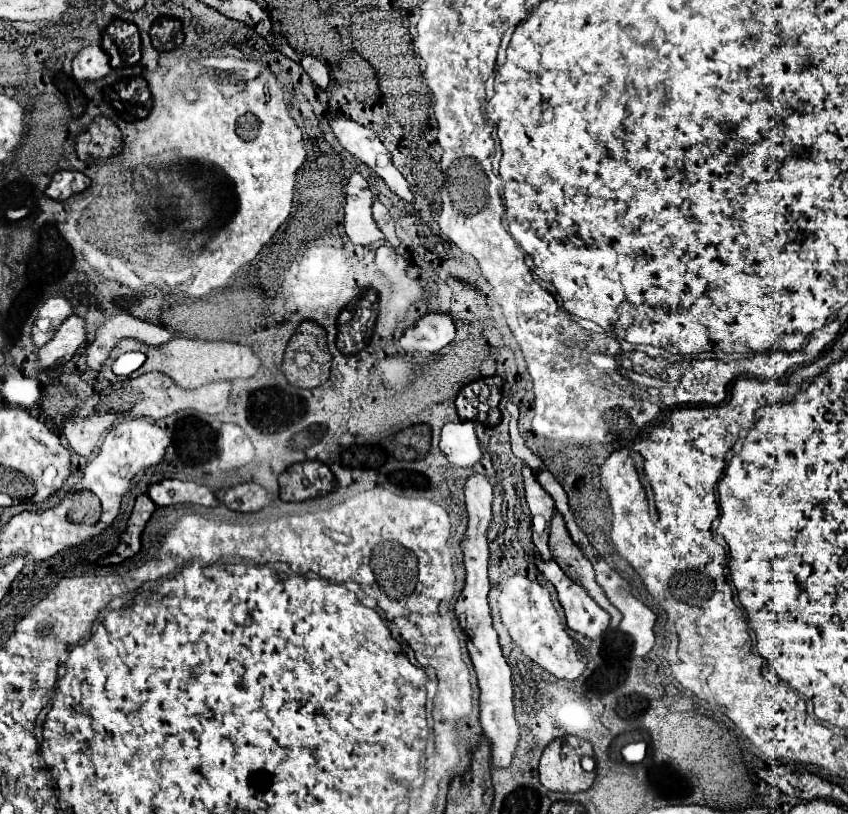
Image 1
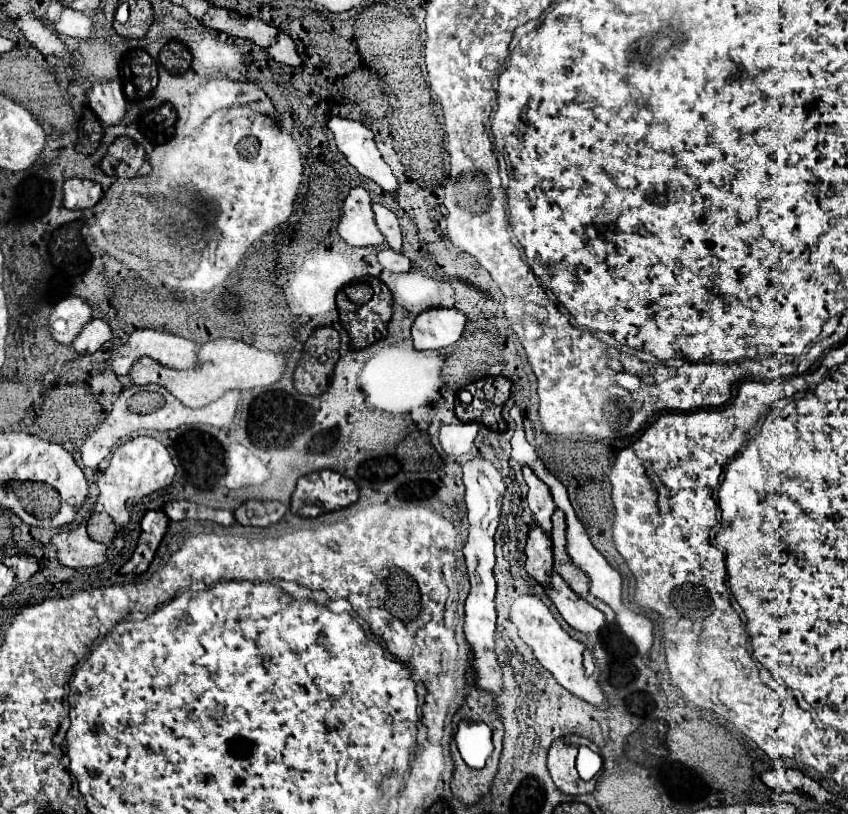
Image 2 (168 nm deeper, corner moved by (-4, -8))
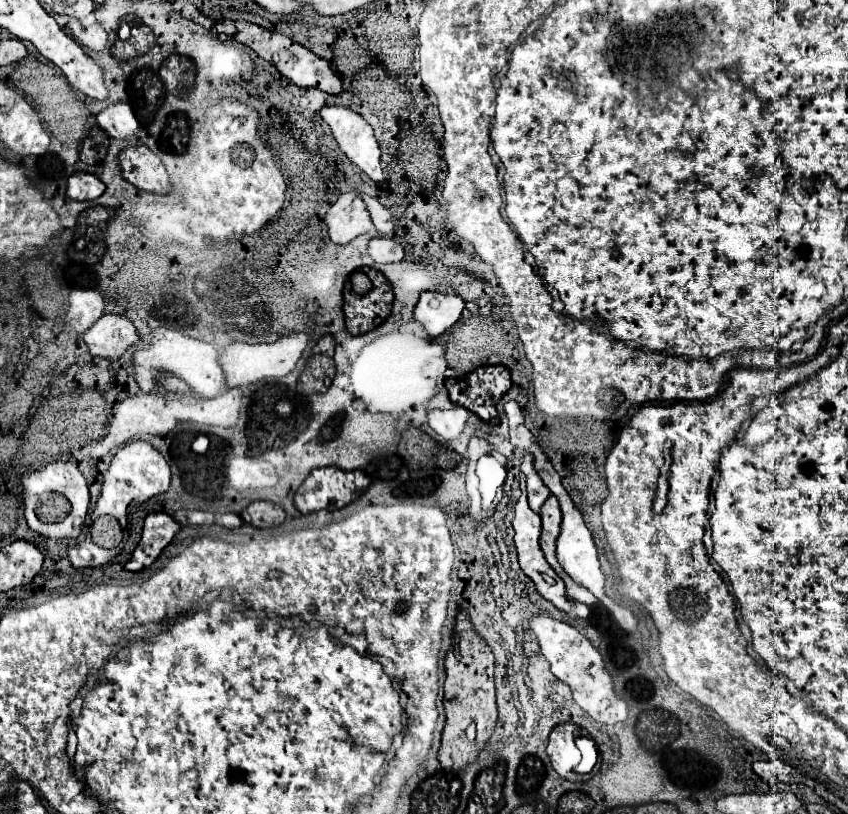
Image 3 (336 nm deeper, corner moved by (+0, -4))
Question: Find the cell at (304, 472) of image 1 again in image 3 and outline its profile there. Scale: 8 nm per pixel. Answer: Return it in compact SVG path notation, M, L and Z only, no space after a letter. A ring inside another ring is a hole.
M321 467L321 469L313 469L309 473L309 477L301 483L301 487L295 493L295 507L301 513L313 513L313 511L333 511L333 509L341 509L345 505L349 505L353 499L357 499L361 495L361 491L369 485L369 479L365 477L363 471L343 471L339 467Z

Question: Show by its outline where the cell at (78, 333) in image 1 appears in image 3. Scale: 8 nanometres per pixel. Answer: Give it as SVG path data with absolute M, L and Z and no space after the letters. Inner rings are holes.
M103 315L91 329L83 333L83 339L91 355L99 357L121 357L125 349L139 341L133 323L121 315Z

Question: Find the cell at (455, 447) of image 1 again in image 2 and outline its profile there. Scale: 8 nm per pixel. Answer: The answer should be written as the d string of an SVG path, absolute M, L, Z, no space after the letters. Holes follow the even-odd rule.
M451 423L451 425L441 425L441 445L449 455L465 455L473 447L473 439L477 435L477 423Z

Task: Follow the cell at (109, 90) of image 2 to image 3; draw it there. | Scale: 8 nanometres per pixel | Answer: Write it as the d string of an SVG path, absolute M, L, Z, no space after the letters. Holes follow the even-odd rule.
M127 101L111 103L107 109L99 111L97 123L107 135L111 135L115 139L125 139L125 137L135 135L137 127L139 127L135 113Z

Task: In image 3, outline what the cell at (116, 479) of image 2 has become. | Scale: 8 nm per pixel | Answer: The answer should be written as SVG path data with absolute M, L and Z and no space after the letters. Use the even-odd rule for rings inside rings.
M131 441L125 447L121 447L113 459L109 469L103 473L103 489L101 489L101 497L95 505L93 513L109 513L113 517L117 517L119 523L123 523L123 527L127 525L127 507L131 501L147 501L153 495L165 493L171 481L171 469L169 463L165 461L165 457L149 443L149 441Z

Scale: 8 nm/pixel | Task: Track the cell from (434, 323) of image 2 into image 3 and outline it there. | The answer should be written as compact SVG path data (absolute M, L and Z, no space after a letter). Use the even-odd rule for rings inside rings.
M425 291L421 293L421 299L413 311L413 319L423 325L425 333L431 339L435 339L459 321L463 307L465 303L459 295Z

